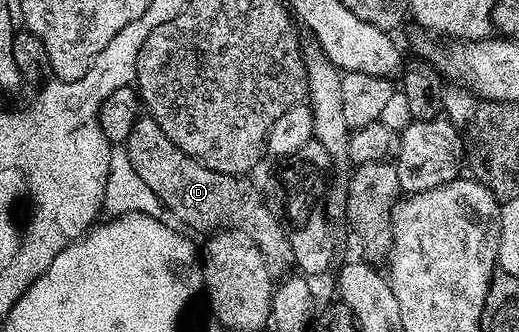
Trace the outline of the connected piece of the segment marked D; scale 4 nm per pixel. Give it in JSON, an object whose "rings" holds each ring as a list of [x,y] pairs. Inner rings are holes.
{"rings":[[[142,117],[134,125],[130,133],[127,144],[130,162],[134,165],[134,170],[142,177],[150,189],[157,195],[157,201],[160,202],[161,208],[166,212],[169,211],[176,219],[181,219],[185,223],[183,226],[197,227],[203,233],[215,233],[218,231],[241,231],[262,249],[262,257],[266,257],[266,269],[274,277],[284,277],[296,267],[294,252],[291,249],[290,237],[285,231],[285,224],[277,218],[275,212],[268,206],[262,191],[251,183],[251,178],[242,175],[227,175],[218,173],[206,165],[199,163],[194,157],[190,157],[154,121],[151,117]]]}

